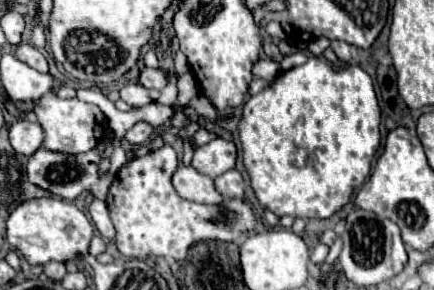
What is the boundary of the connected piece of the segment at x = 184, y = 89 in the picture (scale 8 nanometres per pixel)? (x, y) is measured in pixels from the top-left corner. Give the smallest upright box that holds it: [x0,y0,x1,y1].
[177,71,199,105]

